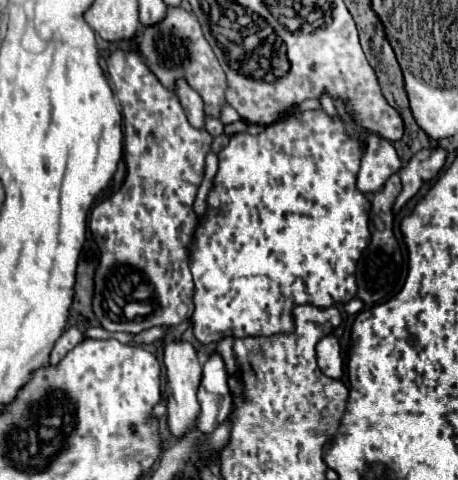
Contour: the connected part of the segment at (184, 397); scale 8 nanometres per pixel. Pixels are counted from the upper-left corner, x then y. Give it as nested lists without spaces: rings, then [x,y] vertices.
[[[183,340],[165,344],[163,364],[165,364],[165,378],[167,378],[167,398],[165,398],[167,400],[167,424],[173,436],[183,436],[199,416],[197,388],[201,382],[201,364],[199,364],[195,348]]]

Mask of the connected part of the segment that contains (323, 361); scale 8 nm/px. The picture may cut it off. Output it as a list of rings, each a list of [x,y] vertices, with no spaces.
[[[325,336],[317,344],[317,360],[319,368],[329,378],[341,378],[343,376],[343,354],[341,344],[335,336]]]

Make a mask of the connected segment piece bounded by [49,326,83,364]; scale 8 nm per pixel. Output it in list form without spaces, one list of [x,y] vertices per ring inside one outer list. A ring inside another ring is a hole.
[[[75,326],[67,328],[67,330],[63,332],[63,336],[55,342],[55,346],[53,346],[53,350],[51,350],[51,356],[49,356],[49,362],[51,362],[51,364],[57,364],[57,362],[59,362],[71,348],[75,348],[81,340],[83,340],[83,336],[81,336],[81,332],[79,332]]]

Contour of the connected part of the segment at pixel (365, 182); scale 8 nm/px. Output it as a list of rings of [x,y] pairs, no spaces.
[[[375,134],[361,136],[365,142],[361,170],[357,174],[357,188],[365,194],[379,192],[391,174],[401,170],[401,158],[387,138],[379,138]]]

